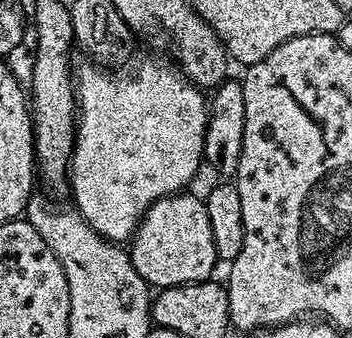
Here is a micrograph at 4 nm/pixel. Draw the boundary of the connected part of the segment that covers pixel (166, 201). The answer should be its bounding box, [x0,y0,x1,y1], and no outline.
[127,191,219,290]

